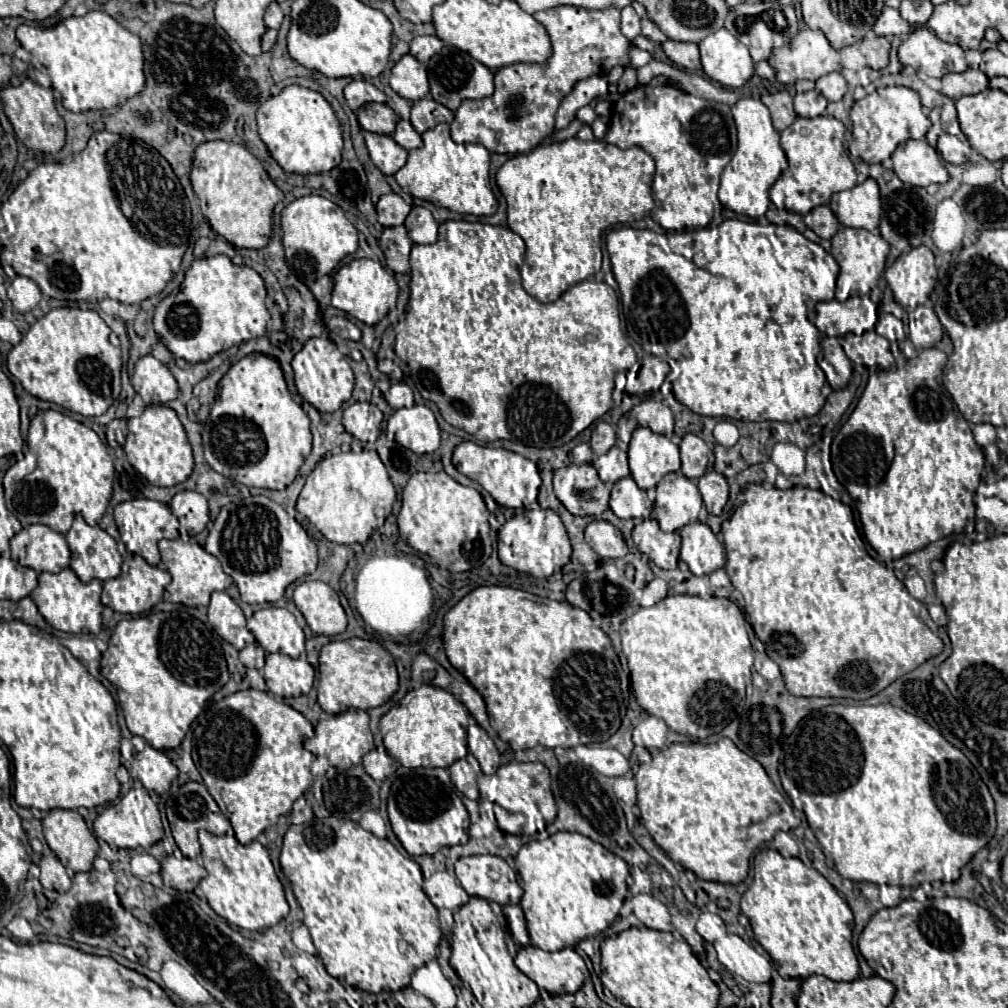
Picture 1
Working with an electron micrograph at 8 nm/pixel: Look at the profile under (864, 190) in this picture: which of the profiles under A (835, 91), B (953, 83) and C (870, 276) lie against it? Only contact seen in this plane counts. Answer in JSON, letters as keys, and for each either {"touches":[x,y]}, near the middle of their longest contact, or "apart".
{"A":"apart","B":"apart","C":{"touches":[859,228]}}

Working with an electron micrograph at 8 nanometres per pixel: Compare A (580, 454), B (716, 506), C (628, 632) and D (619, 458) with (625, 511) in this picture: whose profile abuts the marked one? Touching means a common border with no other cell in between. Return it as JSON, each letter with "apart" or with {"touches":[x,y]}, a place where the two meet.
{"A":"apart","B":"apart","C":"apart","D":{"touches":[621,478]}}

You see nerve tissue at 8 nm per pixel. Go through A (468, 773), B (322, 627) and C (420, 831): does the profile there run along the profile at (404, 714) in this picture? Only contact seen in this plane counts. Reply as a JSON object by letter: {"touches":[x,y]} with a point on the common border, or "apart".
{"A":{"touches":[458,759]},"B":"apart","C":{"touches":[429,767]}}

